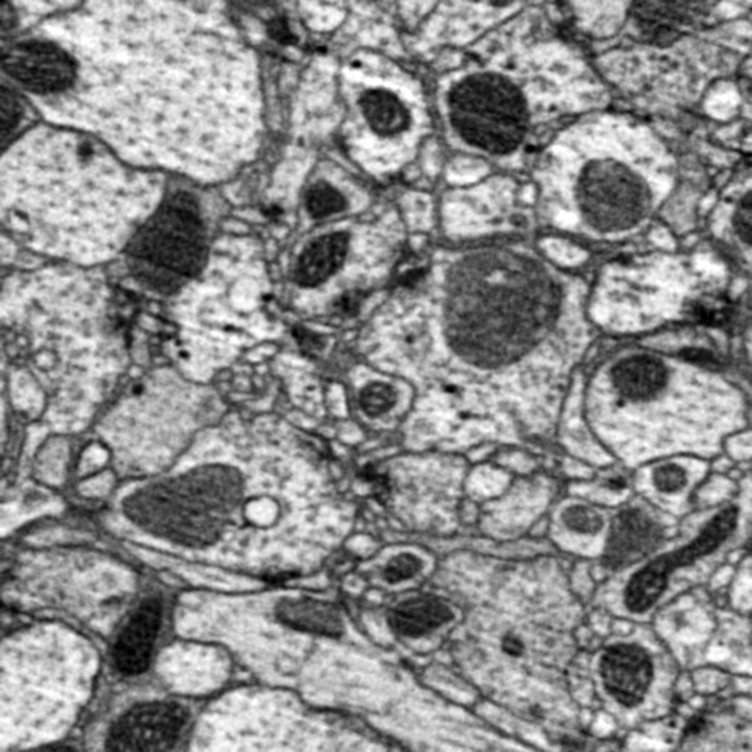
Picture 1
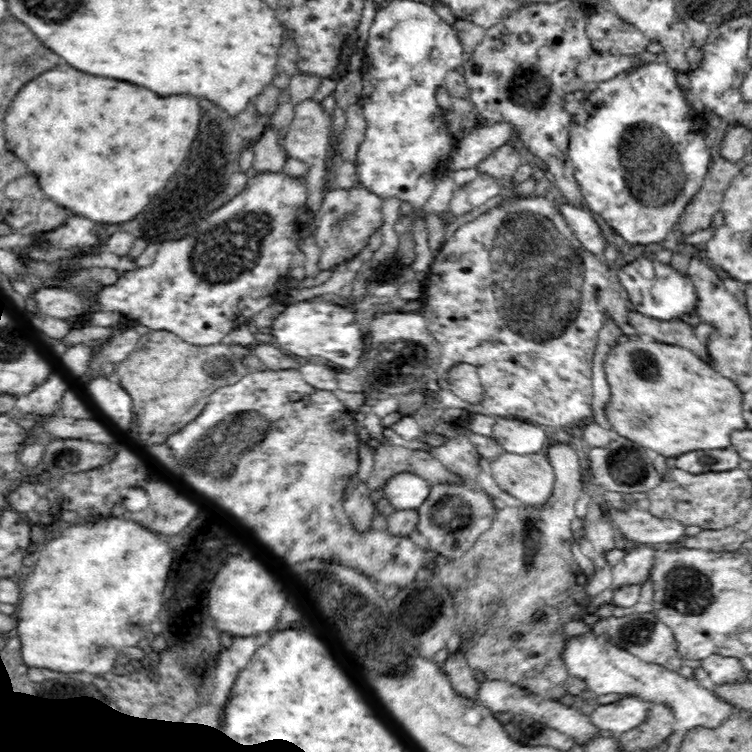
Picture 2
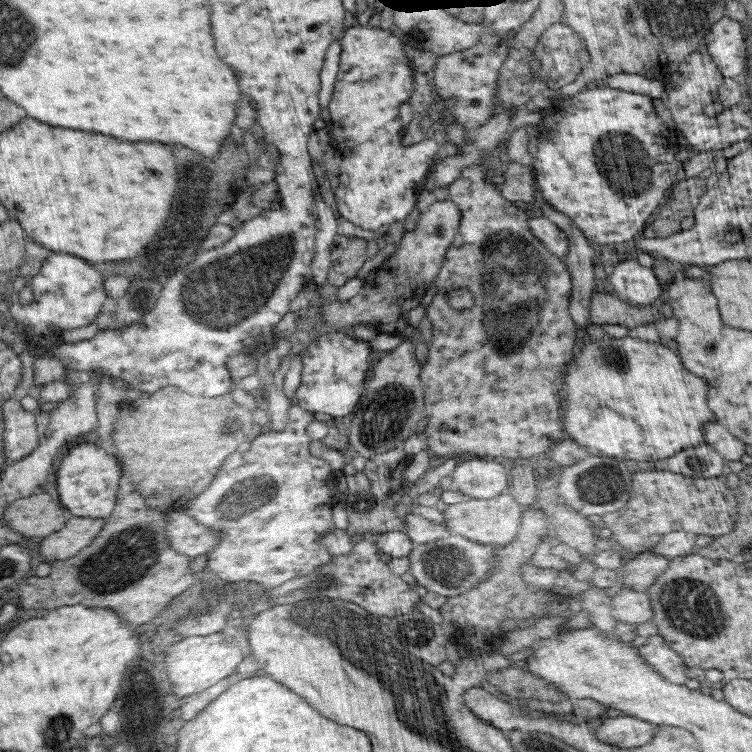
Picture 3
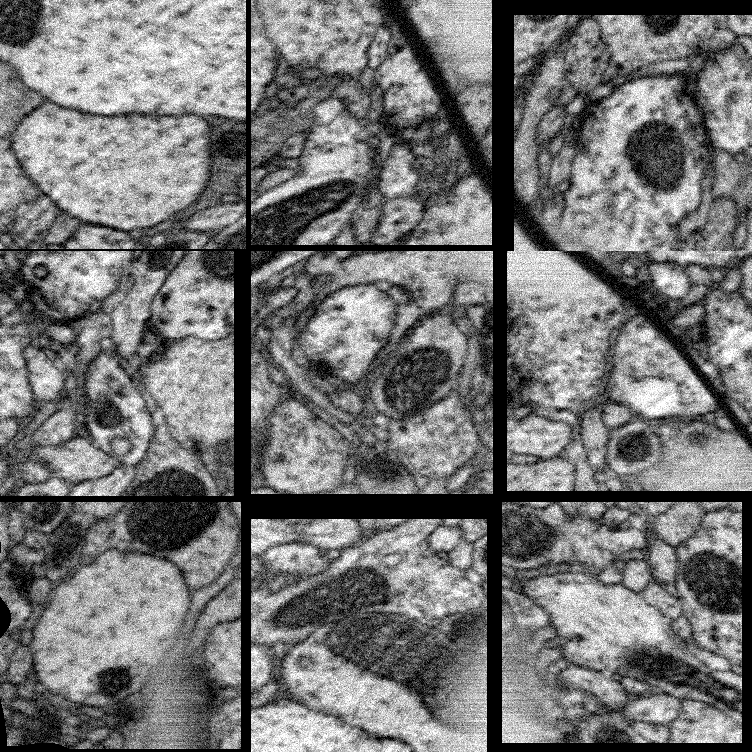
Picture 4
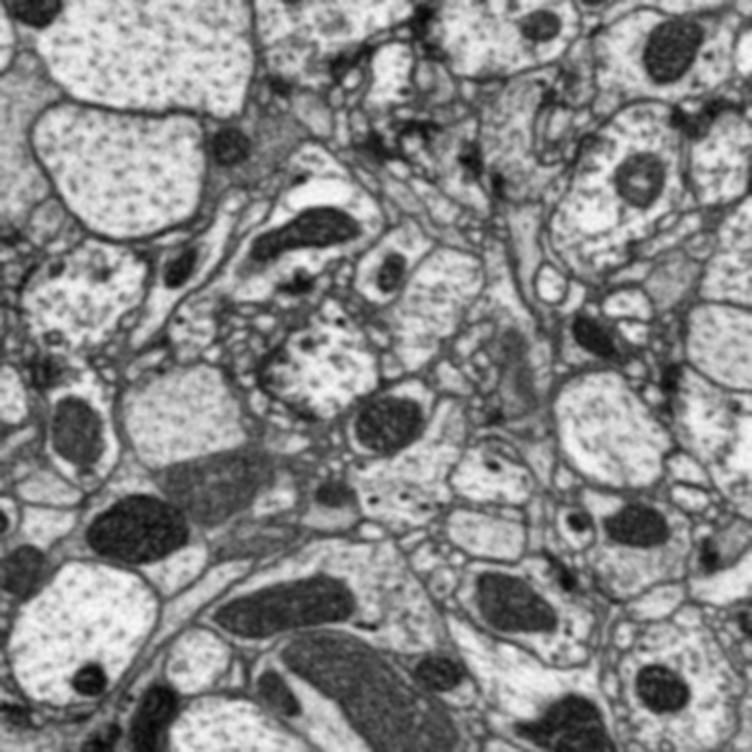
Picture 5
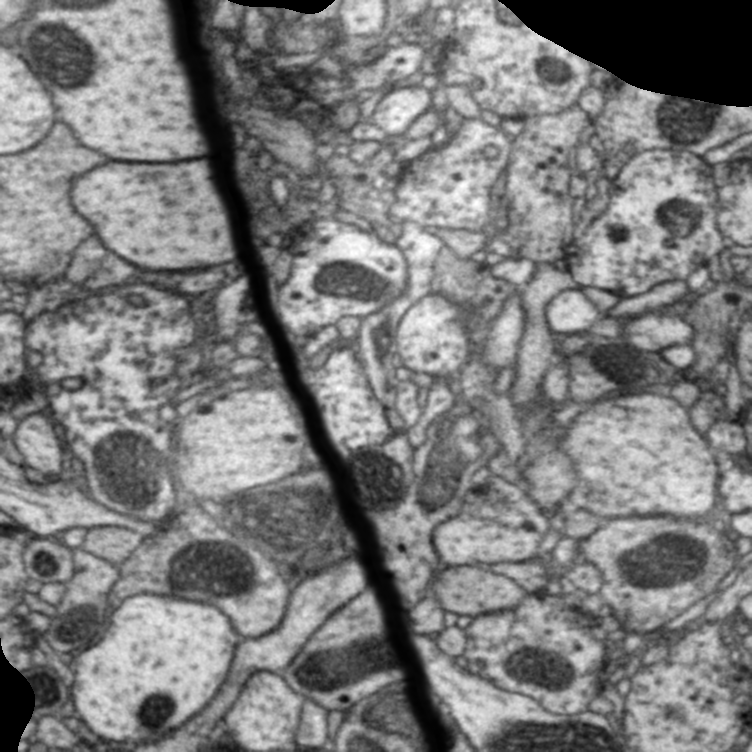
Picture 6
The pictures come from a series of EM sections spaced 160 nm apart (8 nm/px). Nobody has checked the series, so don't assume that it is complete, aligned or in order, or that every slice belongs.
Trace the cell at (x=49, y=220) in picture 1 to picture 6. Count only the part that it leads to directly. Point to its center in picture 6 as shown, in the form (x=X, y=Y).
(x=197, y=214)

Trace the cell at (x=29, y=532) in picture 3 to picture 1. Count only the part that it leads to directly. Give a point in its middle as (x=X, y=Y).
(x=54, y=457)

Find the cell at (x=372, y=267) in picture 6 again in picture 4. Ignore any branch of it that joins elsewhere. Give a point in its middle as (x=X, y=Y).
(x=288, y=222)

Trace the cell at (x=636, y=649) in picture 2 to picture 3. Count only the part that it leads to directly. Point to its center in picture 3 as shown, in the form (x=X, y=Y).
(x=668, y=662)

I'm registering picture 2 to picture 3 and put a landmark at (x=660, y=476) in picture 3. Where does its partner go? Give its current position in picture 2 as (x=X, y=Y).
(x=679, y=466)

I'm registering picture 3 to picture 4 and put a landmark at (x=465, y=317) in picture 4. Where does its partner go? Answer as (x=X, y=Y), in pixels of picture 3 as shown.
(x=426, y=355)

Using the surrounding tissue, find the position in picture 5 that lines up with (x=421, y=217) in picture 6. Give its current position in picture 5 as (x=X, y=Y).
(x=415, y=176)

